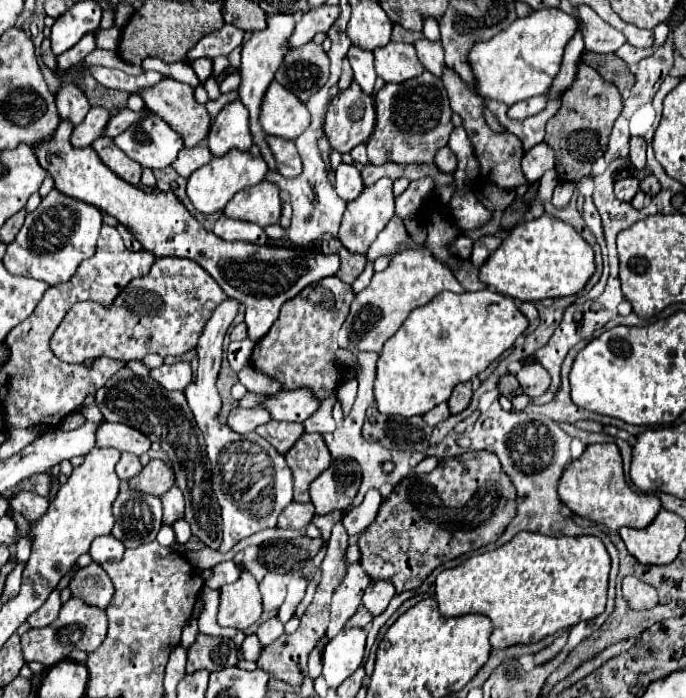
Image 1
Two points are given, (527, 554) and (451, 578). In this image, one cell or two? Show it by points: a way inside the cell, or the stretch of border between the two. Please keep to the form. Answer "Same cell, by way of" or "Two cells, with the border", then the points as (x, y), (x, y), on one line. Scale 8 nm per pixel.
Same cell, by way of (521, 562), (469, 576)

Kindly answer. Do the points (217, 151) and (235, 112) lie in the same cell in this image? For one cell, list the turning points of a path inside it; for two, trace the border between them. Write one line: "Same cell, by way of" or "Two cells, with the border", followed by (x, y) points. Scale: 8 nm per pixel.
Same cell, by way of (224, 146)

